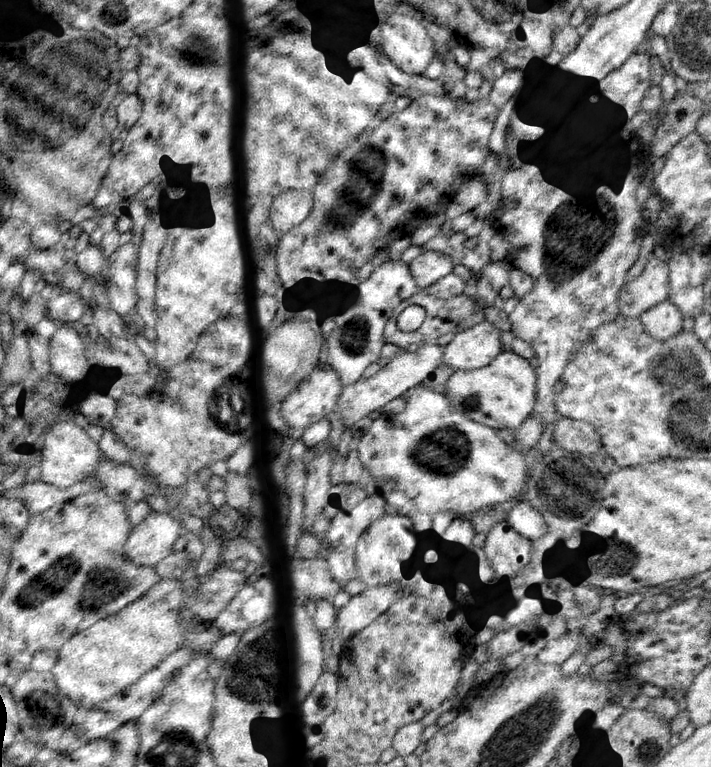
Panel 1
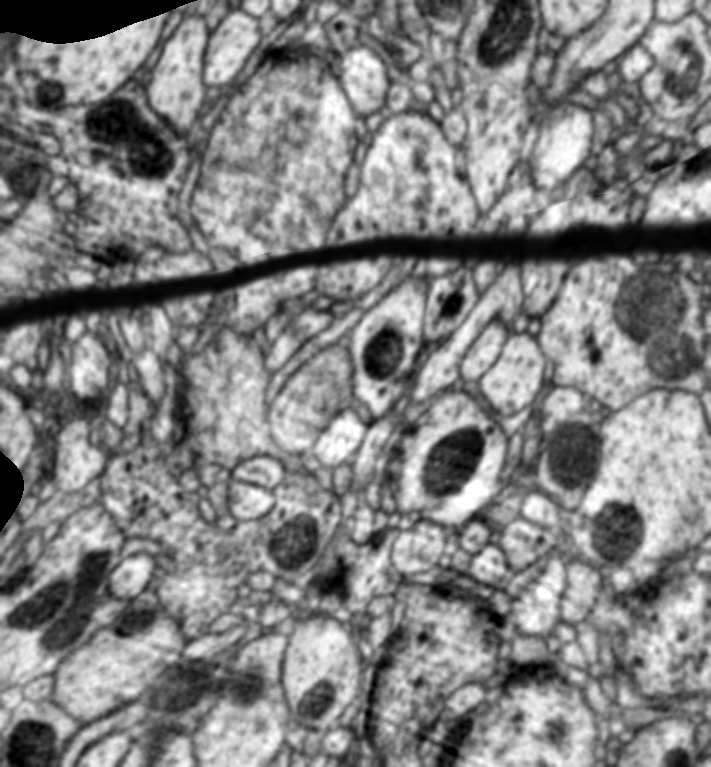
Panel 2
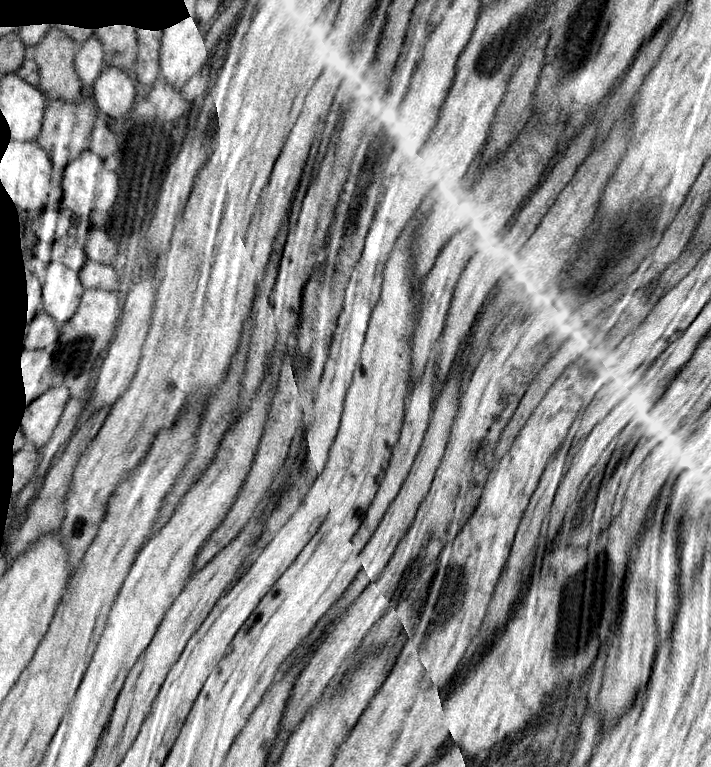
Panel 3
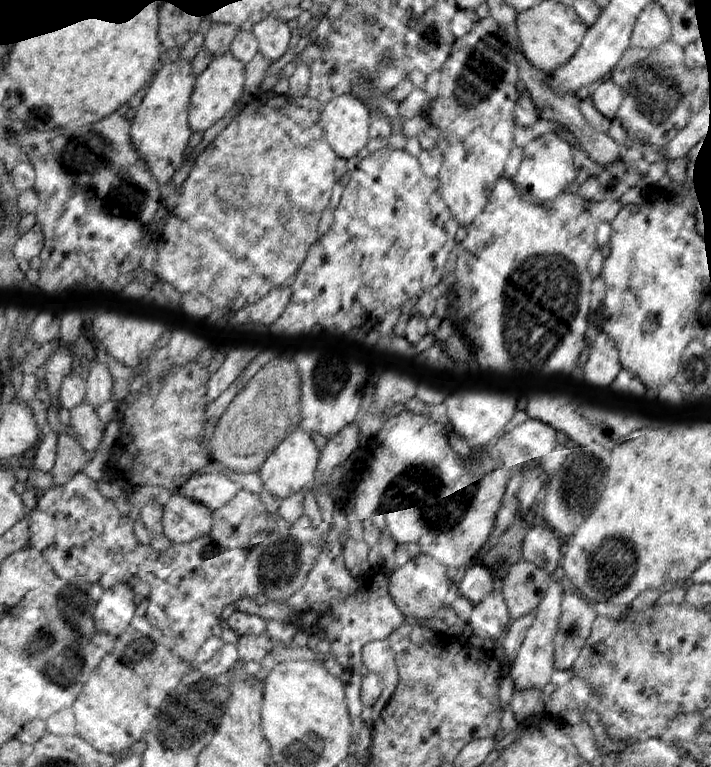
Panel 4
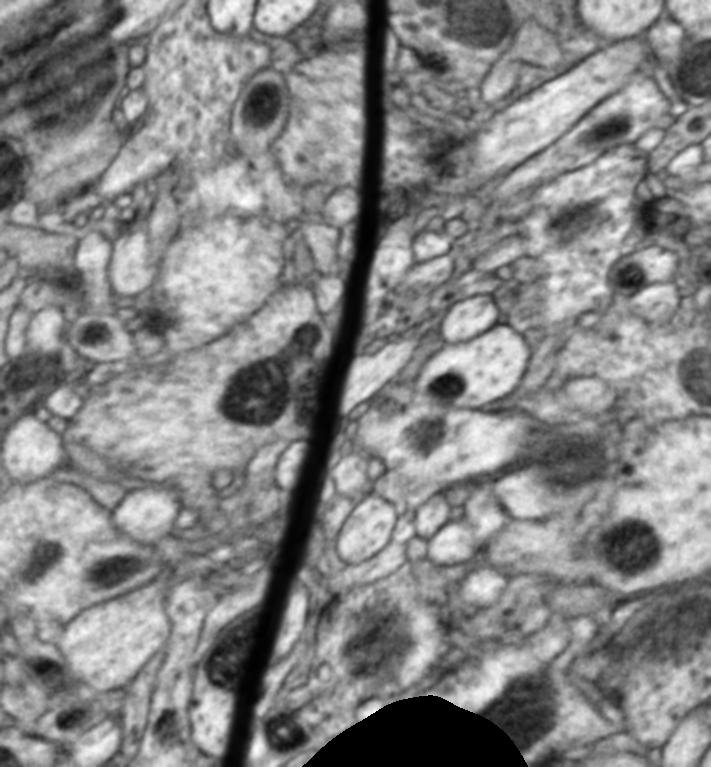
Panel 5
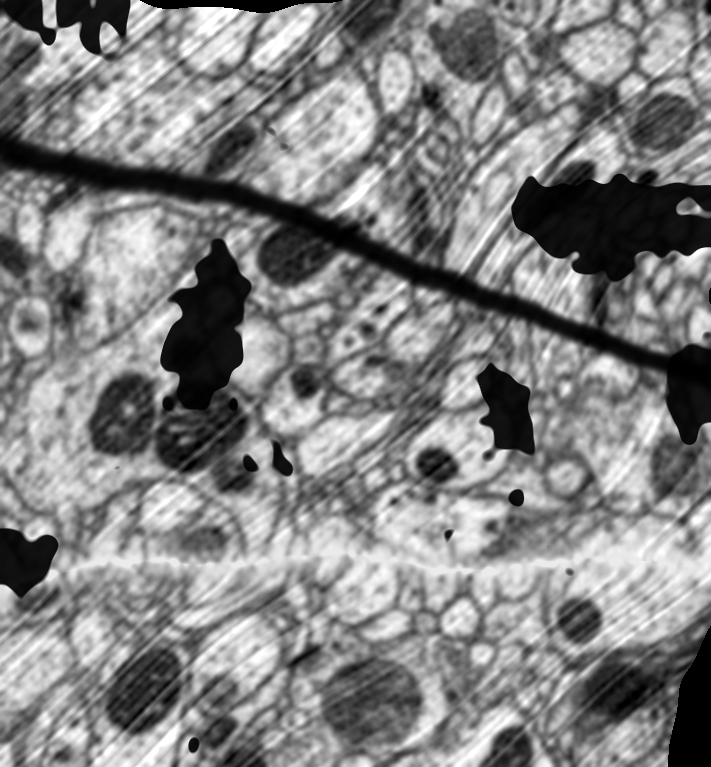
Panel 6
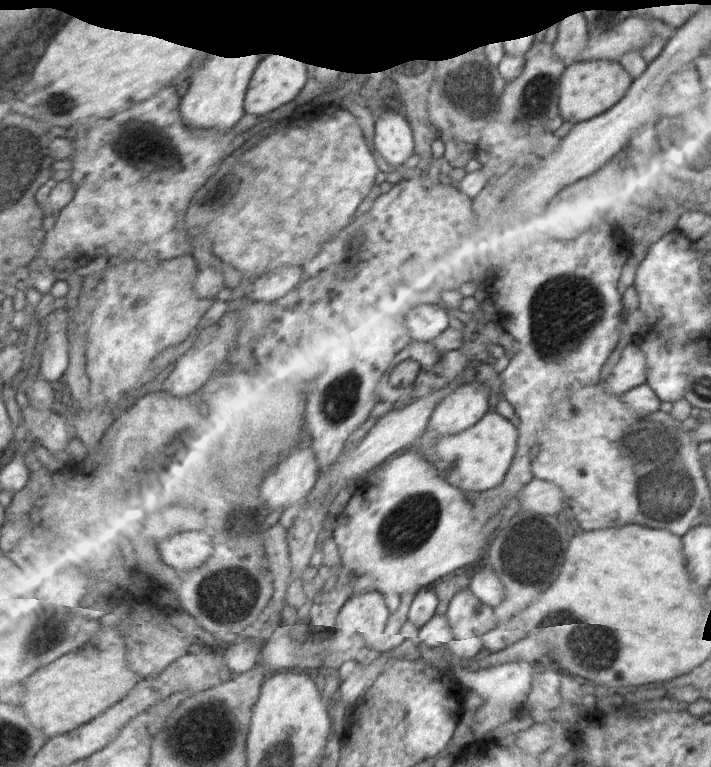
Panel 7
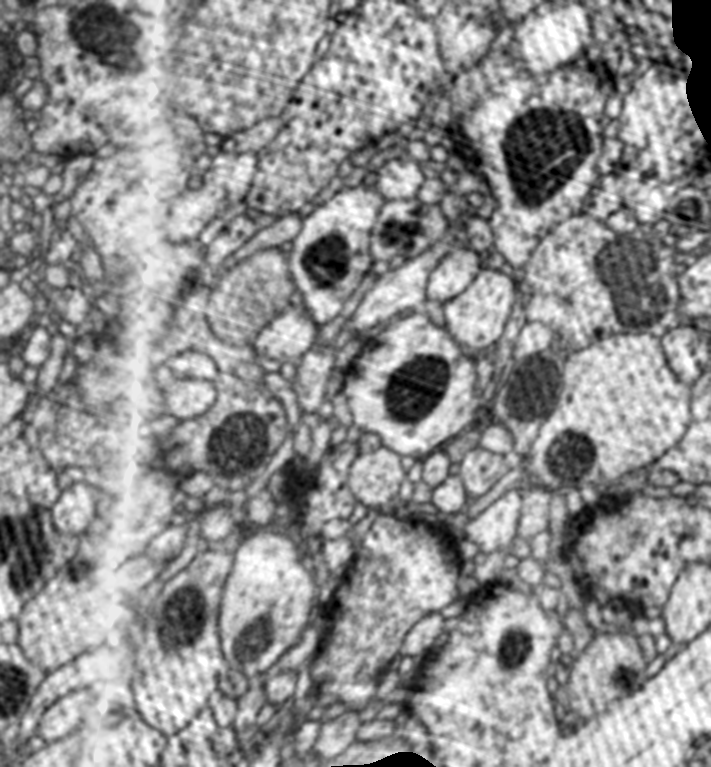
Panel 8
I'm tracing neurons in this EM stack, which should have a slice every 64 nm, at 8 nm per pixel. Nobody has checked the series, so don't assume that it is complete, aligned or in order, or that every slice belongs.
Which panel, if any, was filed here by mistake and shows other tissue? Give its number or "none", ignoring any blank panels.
3

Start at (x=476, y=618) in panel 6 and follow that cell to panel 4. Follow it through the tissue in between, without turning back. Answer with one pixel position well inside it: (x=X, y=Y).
(x=490, y=618)

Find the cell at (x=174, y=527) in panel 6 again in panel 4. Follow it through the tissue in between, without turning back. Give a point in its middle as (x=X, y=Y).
(x=186, y=520)

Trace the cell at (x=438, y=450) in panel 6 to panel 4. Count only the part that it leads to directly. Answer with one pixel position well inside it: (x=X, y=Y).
(x=480, y=412)

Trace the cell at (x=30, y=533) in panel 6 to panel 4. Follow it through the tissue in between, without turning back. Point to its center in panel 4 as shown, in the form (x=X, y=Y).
(x=117, y=611)

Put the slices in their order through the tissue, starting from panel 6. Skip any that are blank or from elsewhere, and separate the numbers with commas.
6, 5, 1, 7, 8, 2, 4

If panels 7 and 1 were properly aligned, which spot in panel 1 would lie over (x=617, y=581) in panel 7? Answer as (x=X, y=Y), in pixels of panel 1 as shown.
(x=657, y=507)

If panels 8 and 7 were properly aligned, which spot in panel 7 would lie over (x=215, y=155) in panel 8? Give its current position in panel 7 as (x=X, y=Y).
(x=233, y=299)

